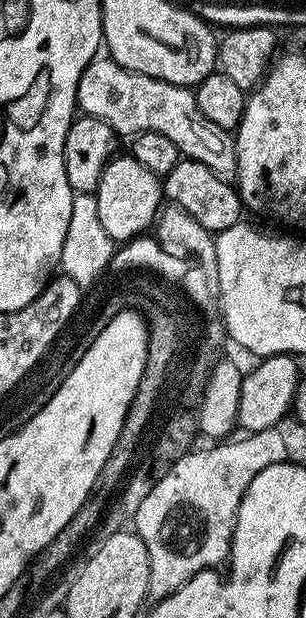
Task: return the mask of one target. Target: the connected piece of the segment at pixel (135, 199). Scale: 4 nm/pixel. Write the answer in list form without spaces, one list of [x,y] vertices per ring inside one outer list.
[[[132,155],[114,156],[105,165],[95,190],[99,220],[114,243],[126,243],[138,238],[154,224],[163,208],[163,181],[147,167],[142,167]]]

